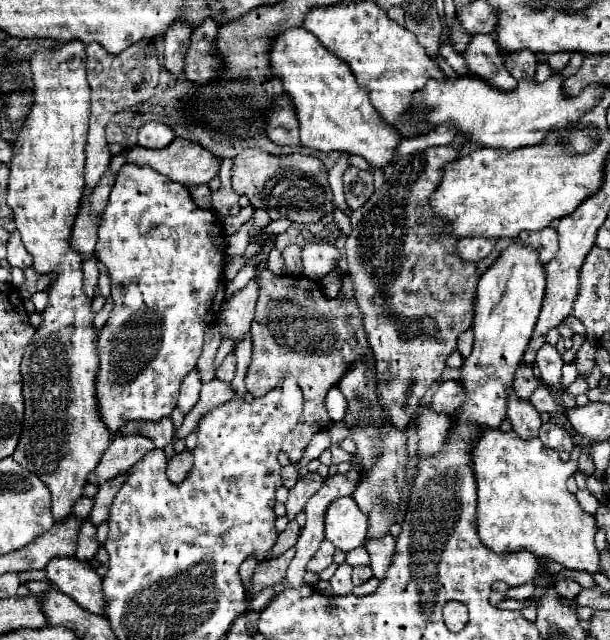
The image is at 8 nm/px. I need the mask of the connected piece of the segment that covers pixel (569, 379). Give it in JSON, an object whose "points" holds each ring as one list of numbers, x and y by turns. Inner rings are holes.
{"points":[[574,363,564,365,564,369,562,369,562,385,564,385,564,387,568,387,570,383,574,383,578,377,580,377,580,371,576,369]]}

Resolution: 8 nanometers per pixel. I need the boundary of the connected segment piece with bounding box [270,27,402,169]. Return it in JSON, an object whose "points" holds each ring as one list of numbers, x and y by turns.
{"points":[[296,27,278,35,272,43,270,65,284,81,282,85,296,105,304,147,360,155,374,169,394,163,396,149,402,141,400,133,372,107,368,91,356,83,350,67,326,51,310,31]]}

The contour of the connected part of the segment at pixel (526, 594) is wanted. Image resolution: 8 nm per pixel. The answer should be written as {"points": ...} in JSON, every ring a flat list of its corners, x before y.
{"points":[[536,580,525,583,517,587,510,587,510,589,505,594,506,599,523,600,528,599,534,595,534,590,536,586]]}

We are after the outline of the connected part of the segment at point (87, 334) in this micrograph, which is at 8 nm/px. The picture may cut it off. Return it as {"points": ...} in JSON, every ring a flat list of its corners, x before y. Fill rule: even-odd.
{"points":[[68,41,54,49,42,49,30,59,34,75,34,107,24,123,24,129,14,143,8,181,8,205,14,211,14,221,22,243,34,259,34,269,50,277,48,307,40,313,42,321,36,327,32,343,22,357,22,393,24,393,24,427,18,447,12,455,28,471,36,473,52,493,52,517,62,521,72,515,74,503,84,495,88,473,98,465,104,451,112,443,112,433,98,413,96,375,98,375,98,335,94,331,92,301,84,293,82,281,82,255,70,247,70,231,80,207,84,191,84,147,90,117,90,87,86,81,86,55,84,43]]}

